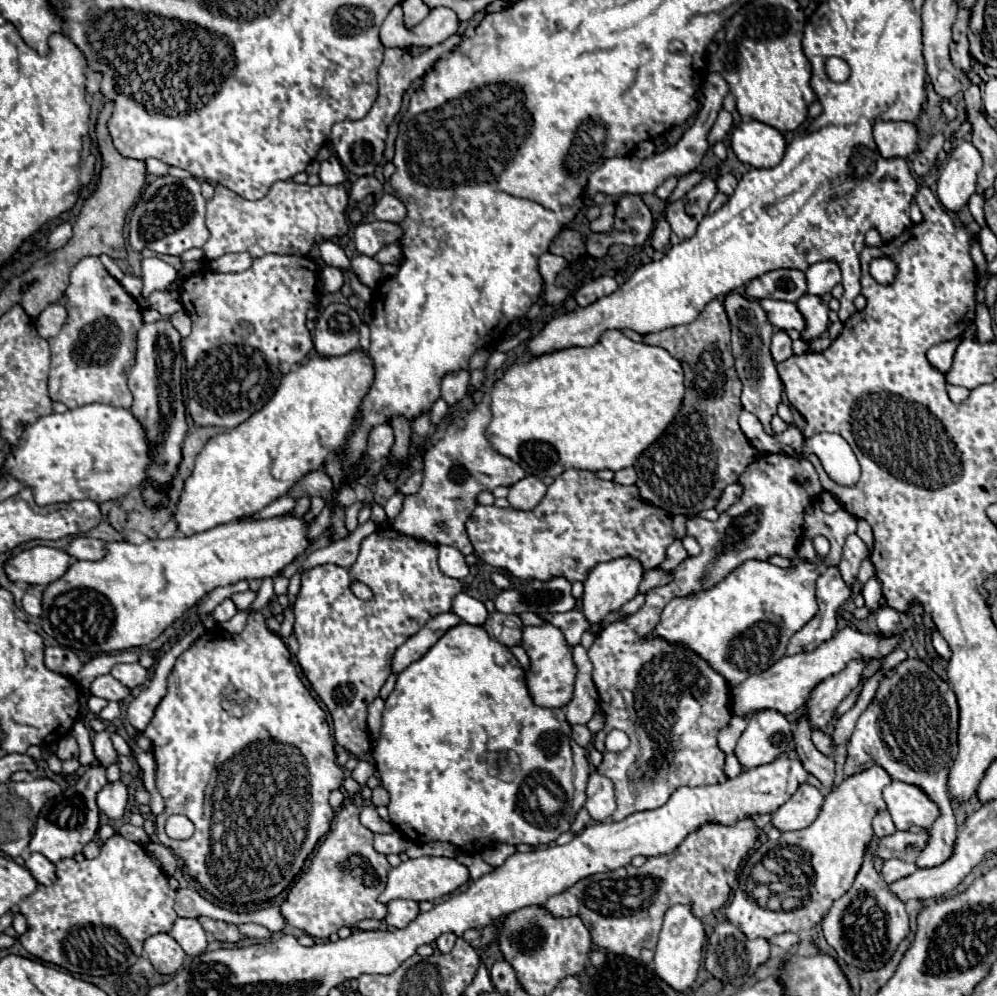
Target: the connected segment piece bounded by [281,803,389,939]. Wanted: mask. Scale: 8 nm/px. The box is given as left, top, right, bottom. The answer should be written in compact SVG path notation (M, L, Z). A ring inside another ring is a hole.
M347 803L339 809L331 831L313 853L309 869L291 885L281 913L289 925L317 939L327 939L341 927L355 927L363 919L383 921L387 905L379 903L377 897L385 889L387 873L387 857L373 849L373 833L361 825L359 809Z

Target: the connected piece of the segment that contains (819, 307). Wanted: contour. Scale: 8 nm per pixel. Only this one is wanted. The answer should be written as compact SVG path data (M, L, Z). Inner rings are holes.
M807 293L805 297L801 297L797 301L797 309L801 311L801 315L807 321L807 329L805 329L805 333L801 333L803 339L811 341L811 339L819 337L823 331L827 331L827 327L829 327L829 317L827 317L829 305L823 297Z

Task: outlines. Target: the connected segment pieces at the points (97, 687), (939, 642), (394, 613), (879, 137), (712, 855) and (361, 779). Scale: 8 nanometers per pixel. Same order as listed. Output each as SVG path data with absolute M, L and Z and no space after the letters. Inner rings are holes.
M99 675L99 677L95 677L93 683L89 685L89 691L95 697L103 697L107 701L123 701L129 695L129 689L125 685L121 685L111 675Z
M933 631L933 647L935 647L935 651L937 651L945 661L951 659L951 649L949 649L947 641L945 641L937 631Z
M379 529L379 531L375 531L373 535L365 537L363 543L361 543L359 557L357 557L357 561L351 565L351 569L349 569L349 567L339 567L339 565L317 565L317 567L313 567L313 569L309 569L309 571L303 573L303 577L301 577L301 591L299 591L299 595L297 595L297 599L295 599L295 605L293 605L293 613L295 613L295 637L297 637L297 641L299 641L297 661L299 661L299 665L301 665L303 673L305 673L305 677L309 679L313 691L315 691L315 693L319 695L319 699L327 705L327 709L329 709L329 713L331 713L331 717L333 717L333 725L335 725L333 735L335 735L337 745L341 745L343 749L347 749L347 751L349 751L351 755L355 755L355 757L365 757L365 755L369 753L369 749L371 749L371 739L369 739L369 731L367 731L367 705L379 695L381 685L385 683L387 675L391 673L391 661L393 661L393 655L395 655L397 647L401 647L411 635L415 635L431 617L435 617L435 615L439 615L439 613L451 611L453 597L455 597L461 589L463 589L461 581L451 579L451 577L445 577L445 575L439 571L439 565L437 565L437 547L435 547L435 545L425 543L425 541L417 541L417 539L413 539L413 537L405 537L405 535L401 535L401 533L393 531L393 529ZM353 579L355 579L355 581L361 581L361 583L365 583L365 585L369 585L369 589L373 591L373 599L371 599L371 601L363 601L363 599L359 599L359 597L355 597L355 595L351 593L351 583L353 583Z
M877 121L873 139L883 157L909 157L917 149L919 129L907 121Z
M753 817L739 819L733 825L705 823L697 831L689 833L673 853L649 857L641 867L625 865L625 867L619 867L615 871L605 871L605 873L597 873L597 875L591 875L587 879L581 879L579 883L575 883L567 891L553 895L545 903L545 907L555 917L579 915L581 921L585 923L585 927L589 929L593 943L597 947L613 951L617 955L627 955L627 957L637 959L641 947L655 949L657 935L659 935L661 923L663 923L663 915L669 907L673 907L677 903L695 903L697 905L697 917L701 917L701 919L705 915L713 913L715 909L719 909L729 899L729 893L731 893L727 875L735 873L735 869L741 865L743 857L749 853L749 849L755 845L755 841L757 841L757 827L753 823Z
M359 761L359 765L357 765L357 769L351 772L351 777L361 785L361 787L365 787L365 781L371 777L375 773L375 767L373 767L373 763L367 763L367 761Z

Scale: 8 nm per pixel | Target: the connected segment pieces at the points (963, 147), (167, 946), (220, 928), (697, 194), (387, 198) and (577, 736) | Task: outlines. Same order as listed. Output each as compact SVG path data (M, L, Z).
M971 141L959 143L941 171L937 181L937 197L949 211L959 211L975 191L981 155Z
M157 933L151 935L145 941L145 955L149 957L151 965L161 973L161 975L171 975L175 973L183 959L185 959L185 951L181 949L181 945L169 935L169 933Z
M205 917L199 919L203 929L205 931L211 931L219 941L229 941L229 943L235 943L235 941L241 941L245 939L245 935L239 933L239 929L233 925L233 923L225 923L225 921L209 921Z
M705 177L699 185L695 185L689 191L689 195L685 195L683 199L667 205L665 219L669 221L671 231L679 239L687 239L695 233L695 229L697 229L699 221L705 217L707 205L715 197L715 193L717 193L715 181Z
M385 193L377 205L375 205L375 217L379 221L391 221L391 223L401 223L405 219L405 205L391 193Z
M573 725L571 729L573 729L573 735L571 735L571 737L573 737L581 747L589 747L589 745L591 745L593 735L591 735L591 731L589 731L585 725Z

